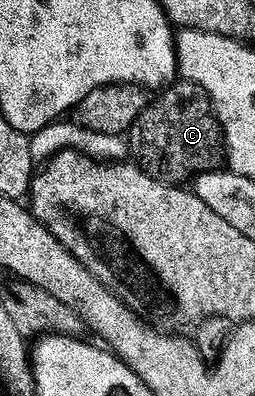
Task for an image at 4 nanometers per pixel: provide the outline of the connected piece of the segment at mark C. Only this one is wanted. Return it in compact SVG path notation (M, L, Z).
M177 81L163 88L134 121L126 142L135 166L158 183L184 185L187 179L192 181L199 175L221 170L226 163L224 130L216 118L212 98L206 89L191 81Z

